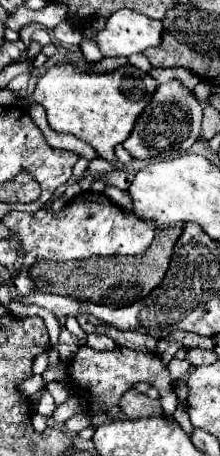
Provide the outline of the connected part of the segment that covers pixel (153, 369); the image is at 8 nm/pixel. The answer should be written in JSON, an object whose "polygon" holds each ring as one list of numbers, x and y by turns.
{"polygon":[[81,346,77,356,69,364,69,378,71,378,71,382,75,382,77,386,81,386,89,392,87,396,89,396,91,406,99,406,103,410,109,410,111,406,117,406,123,392,133,388,133,384,137,384,137,382,155,384,155,388,159,390,159,401,163,410,165,410,165,414,173,416,175,408,179,406,179,400,175,396,169,370,161,362,157,354,135,352,135,350,129,350,127,347,115,348,111,352,99,352,99,350,93,350,89,346]]}

